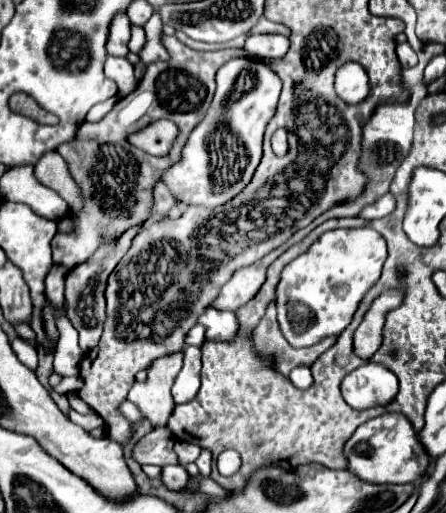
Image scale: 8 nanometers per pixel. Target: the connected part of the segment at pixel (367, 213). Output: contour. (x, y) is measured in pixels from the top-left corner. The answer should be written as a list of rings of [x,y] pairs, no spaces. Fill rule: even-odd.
[[[386,193],[386,195],[382,195],[380,199],[376,199],[374,203],[366,205],[366,207],[360,211],[360,217],[366,219],[366,221],[370,221],[370,219],[380,219],[380,217],[388,215],[388,213],[392,211],[392,207],[394,207],[394,199],[392,199],[390,193]]]

